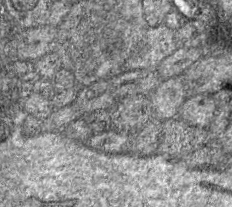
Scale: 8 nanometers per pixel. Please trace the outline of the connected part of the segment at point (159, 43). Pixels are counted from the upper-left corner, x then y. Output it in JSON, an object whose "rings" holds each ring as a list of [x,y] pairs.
{"rings":[[[161,23],[147,29],[144,35],[144,47],[124,63],[122,72],[135,70],[156,71],[159,64],[177,49],[175,31]]]}

